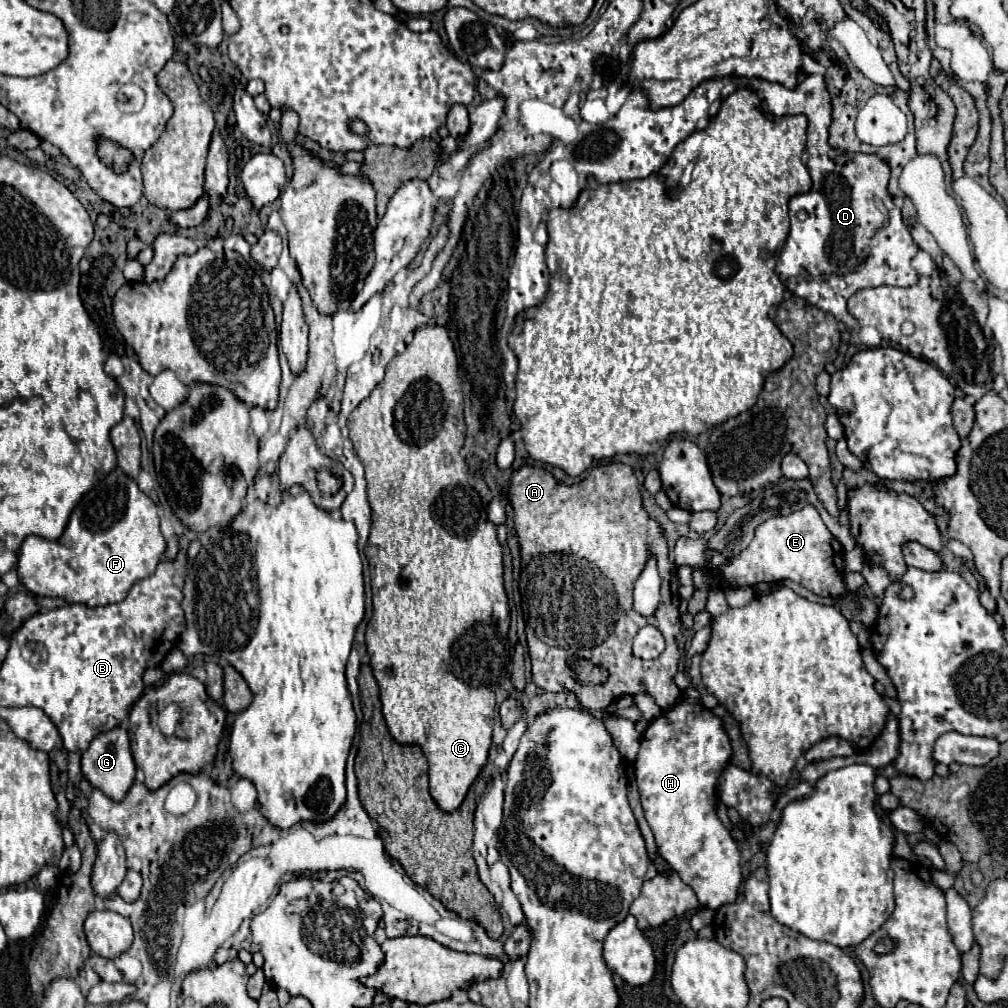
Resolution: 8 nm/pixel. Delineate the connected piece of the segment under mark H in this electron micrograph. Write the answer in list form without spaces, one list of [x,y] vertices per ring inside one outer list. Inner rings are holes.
[[[678,671],[674,681],[681,688],[681,700],[671,708],[663,710],[663,714],[659,714],[655,720],[651,720],[647,730],[643,732],[641,748],[635,760],[637,788],[641,794],[645,820],[649,822],[649,828],[655,836],[655,844],[659,848],[659,856],[669,862],[669,866],[679,874],[679,878],[687,886],[693,888],[701,906],[717,910],[723,904],[735,902],[741,884],[741,852],[737,848],[735,838],[721,824],[715,810],[719,776],[723,768],[731,762],[733,748],[723,728],[723,720],[719,720],[719,716],[715,716],[701,704],[701,694],[691,682],[691,676],[687,672]]]

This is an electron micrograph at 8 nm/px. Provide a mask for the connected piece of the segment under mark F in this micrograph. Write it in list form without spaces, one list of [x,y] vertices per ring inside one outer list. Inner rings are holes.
[[[115,468],[99,484],[95,484],[71,512],[65,532],[57,540],[45,540],[27,536],[21,544],[21,558],[17,558],[17,576],[27,592],[35,596],[63,598],[69,604],[107,606],[123,602],[129,588],[147,576],[151,576],[165,552],[165,538],[159,528],[159,516],[155,502],[139,490],[137,482],[129,478],[121,468]]]

